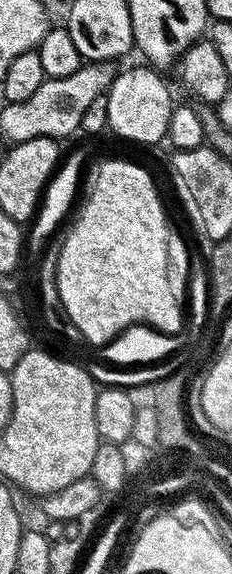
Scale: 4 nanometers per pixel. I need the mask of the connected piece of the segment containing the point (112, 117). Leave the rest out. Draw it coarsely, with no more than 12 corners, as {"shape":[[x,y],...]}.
{"shape":[[151,66],[108,88],[108,127],[132,143],[168,134],[174,100]]}

